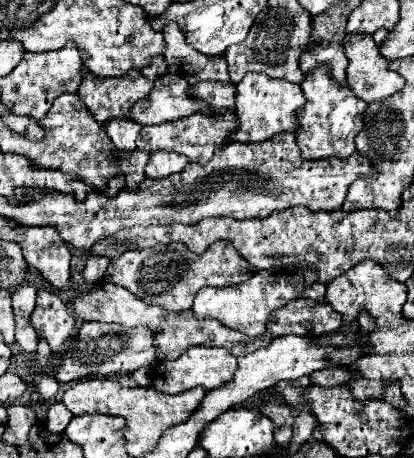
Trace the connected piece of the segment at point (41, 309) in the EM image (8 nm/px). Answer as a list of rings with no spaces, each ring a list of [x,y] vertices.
[[[47,290],[37,292],[37,306],[31,316],[31,322],[37,334],[47,338],[55,354],[59,354],[75,334],[75,318],[71,310],[61,302],[57,294]]]

